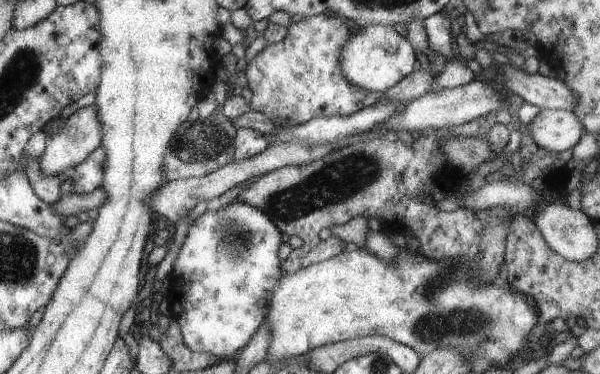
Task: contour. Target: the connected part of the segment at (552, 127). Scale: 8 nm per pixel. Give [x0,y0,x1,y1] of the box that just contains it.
[527,109,584,153]

